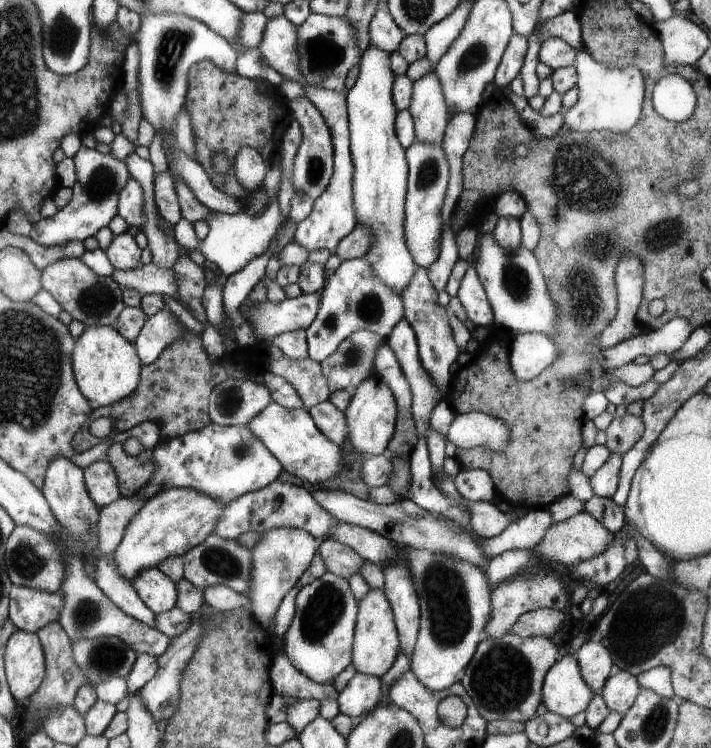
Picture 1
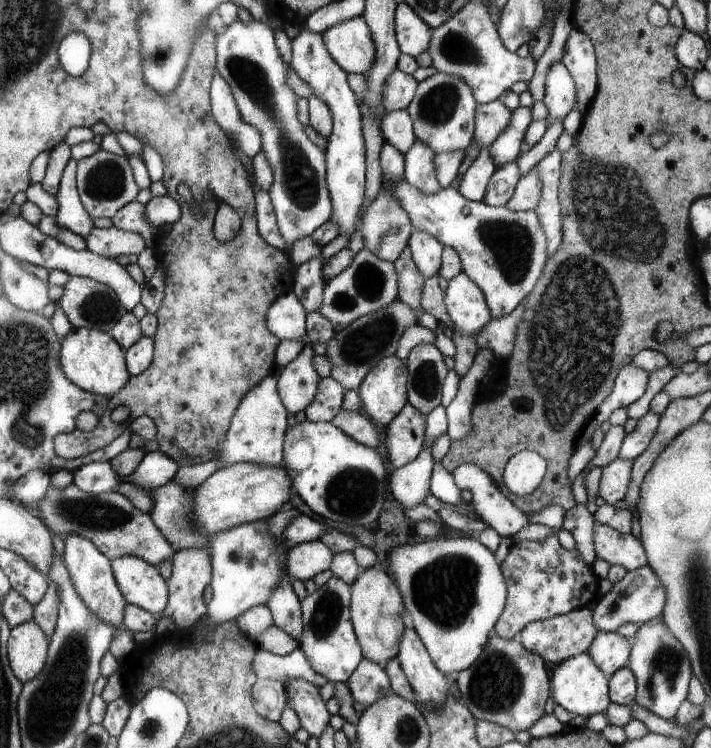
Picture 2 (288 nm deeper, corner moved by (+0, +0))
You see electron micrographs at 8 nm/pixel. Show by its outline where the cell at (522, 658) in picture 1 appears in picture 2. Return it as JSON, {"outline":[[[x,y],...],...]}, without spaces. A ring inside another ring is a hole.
{"outline":[[[489,638],[479,658],[463,672],[459,672],[457,686],[461,692],[461,704],[465,704],[477,722],[493,722],[509,728],[511,732],[527,732],[541,716],[543,706],[551,696],[551,674],[547,662],[529,652],[517,640]]]}

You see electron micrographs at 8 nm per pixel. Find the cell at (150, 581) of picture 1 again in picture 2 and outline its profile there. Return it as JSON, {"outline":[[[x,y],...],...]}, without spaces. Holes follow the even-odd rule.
{"outline":[[[127,556],[113,560],[111,568],[127,606],[143,608],[155,616],[163,614],[169,602],[169,586],[157,566],[151,566],[143,558]]]}

